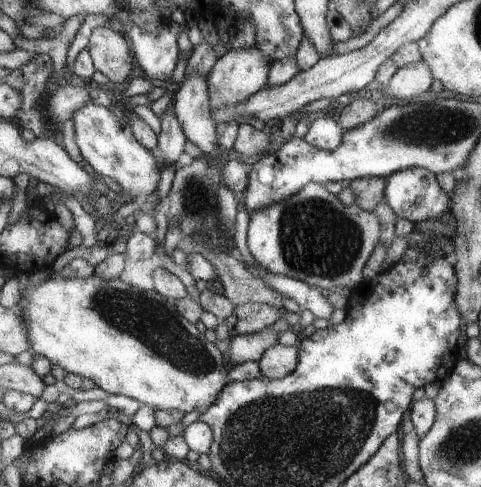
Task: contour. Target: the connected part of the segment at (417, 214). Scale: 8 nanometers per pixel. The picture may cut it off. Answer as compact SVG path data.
M407 168L387 176L384 188L384 200L392 208L398 218L406 218L410 222L422 222L428 218L438 218L451 207L451 196L438 184L436 173L423 168Z

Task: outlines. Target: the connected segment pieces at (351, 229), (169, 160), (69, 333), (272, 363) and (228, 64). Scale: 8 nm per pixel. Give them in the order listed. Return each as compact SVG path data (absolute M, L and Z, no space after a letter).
M308 183L290 199L249 214L247 245L262 268L316 288L356 288L374 246L382 239L383 221L374 212L344 206L324 184Z
M168 106L162 114L161 126L162 130L157 136L157 148L154 153L162 171L166 165L176 164L185 152L186 136L180 128L172 106Z
M62 270L58 272L52 272L50 278L46 278L44 282L36 284L36 286L21 285L20 287L20 300L16 307L22 314L22 320L26 322L26 330L28 330L28 340L30 340L31 351L40 354L40 356L46 356L54 366L60 366L67 373L78 374L90 380L94 380L96 387L110 392L110 394L122 394L124 396L130 396L134 400L138 400L141 405L150 405L156 410L179 410L180 412L191 412L196 408L199 414L204 414L219 399L224 387L226 387L226 368L224 368L224 360L222 360L222 354L216 350L216 346L212 342L208 342L204 338L204 334L200 334L196 330L196 326L191 323L179 313L174 305L168 303L168 300L164 300L163 296L156 291L143 291L136 287L128 286L126 282L122 280L102 280L98 278L96 273L88 278L68 278L64 276Z
M275 344L264 352L258 364L262 376L276 380L291 375L298 367L299 347Z
M256 45L252 48L230 49L221 58L217 58L212 70L206 75L208 84L208 98L212 108L220 108L222 104L242 104L255 95L261 88L267 86L267 79L270 78L269 57L265 57Z

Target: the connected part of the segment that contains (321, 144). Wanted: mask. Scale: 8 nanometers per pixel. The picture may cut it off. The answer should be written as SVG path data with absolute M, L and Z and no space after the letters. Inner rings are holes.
M318 116L309 124L308 131L304 137L308 144L315 149L336 150L343 142L343 134L346 131L340 122L332 118Z

